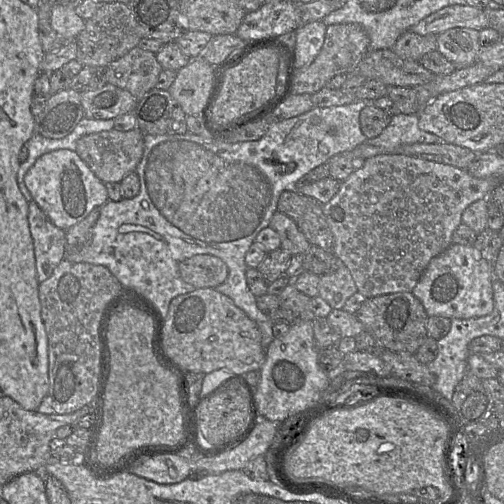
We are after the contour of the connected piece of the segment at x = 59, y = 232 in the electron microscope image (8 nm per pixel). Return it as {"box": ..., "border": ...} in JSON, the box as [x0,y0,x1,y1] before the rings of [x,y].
{"box":[28,200,65,283],"border":[[[34,200],[28,204],[28,222],[34,246],[37,281],[42,283],[65,257],[65,231],[55,226]]]}

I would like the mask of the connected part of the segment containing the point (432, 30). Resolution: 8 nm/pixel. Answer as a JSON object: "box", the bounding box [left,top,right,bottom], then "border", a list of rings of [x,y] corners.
{"box":[408,4,488,35],"border":[[[467,4],[446,6],[422,19],[408,30],[419,35],[438,35],[448,29],[467,27],[481,30],[488,27],[484,8]]]}

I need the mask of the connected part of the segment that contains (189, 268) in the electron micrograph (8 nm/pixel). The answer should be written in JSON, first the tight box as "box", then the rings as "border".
{"box":[178,254,228,289],"border":[[[198,254],[181,261],[178,270],[180,277],[196,289],[215,288],[228,276],[227,265],[209,254]]]}

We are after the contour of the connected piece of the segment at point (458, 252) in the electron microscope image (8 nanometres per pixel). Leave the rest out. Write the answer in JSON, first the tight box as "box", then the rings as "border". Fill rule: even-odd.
{"box":[412,244,494,318],"border":[[[451,244],[430,261],[412,293],[422,303],[429,317],[478,318],[490,314],[494,309],[493,282],[494,264],[490,264],[474,245]]]}

